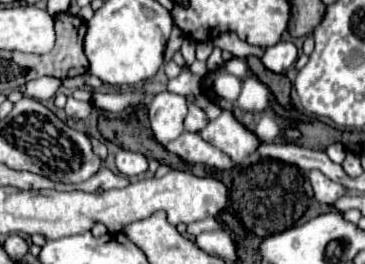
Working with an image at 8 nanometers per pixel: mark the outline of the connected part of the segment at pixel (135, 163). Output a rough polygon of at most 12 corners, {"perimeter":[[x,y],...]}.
{"perimeter":[[120,150],[116,166],[124,176],[148,170],[148,160],[138,152]]}

